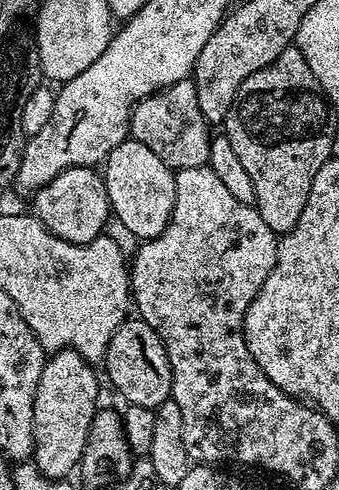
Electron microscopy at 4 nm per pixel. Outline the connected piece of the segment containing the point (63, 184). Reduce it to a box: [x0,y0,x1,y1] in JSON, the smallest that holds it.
[32,167,112,243]

